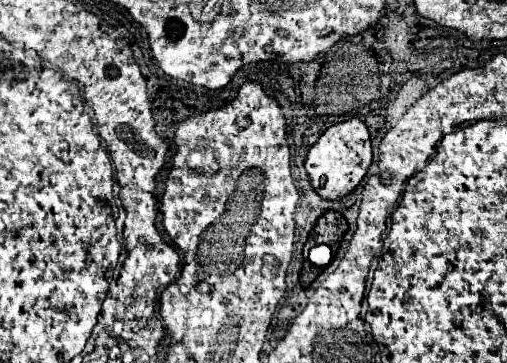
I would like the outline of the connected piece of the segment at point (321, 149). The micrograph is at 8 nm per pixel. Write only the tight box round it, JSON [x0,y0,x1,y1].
[306,116,372,200]

